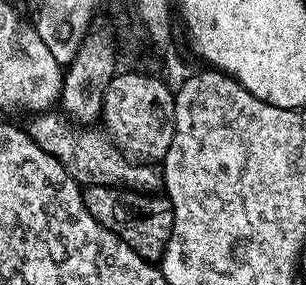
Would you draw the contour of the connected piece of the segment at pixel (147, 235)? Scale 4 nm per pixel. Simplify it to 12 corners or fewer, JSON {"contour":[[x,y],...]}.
{"contour":[[87,184],[84,204],[140,258],[161,261],[165,195]]}

